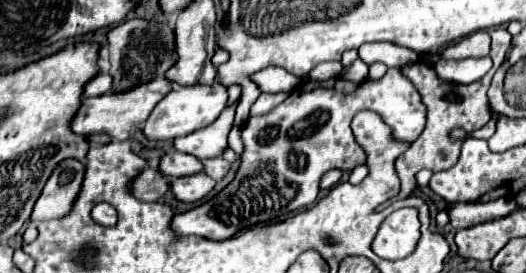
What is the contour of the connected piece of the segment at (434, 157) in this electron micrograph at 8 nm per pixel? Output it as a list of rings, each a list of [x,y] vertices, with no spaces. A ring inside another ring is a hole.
[[[499,28],[490,32],[492,41],[492,49],[489,56],[492,59],[493,66],[482,79],[474,84],[456,84],[456,82],[446,82],[446,80],[440,80],[434,66],[428,64],[426,60],[418,60],[414,64],[408,64],[408,66],[402,66],[400,70],[404,72],[404,76],[414,84],[414,88],[418,90],[418,94],[422,96],[422,102],[426,104],[426,110],[428,110],[428,122],[426,122],[426,128],[424,132],[420,134],[420,138],[414,141],[414,144],[410,144],[410,148],[398,158],[398,162],[394,164],[396,166],[396,172],[398,172],[398,178],[402,180],[402,188],[398,192],[396,198],[388,200],[386,204],[382,204],[378,210],[384,210],[384,206],[392,204],[394,200],[402,200],[406,196],[412,194],[412,190],[416,188],[416,172],[422,170],[422,168],[428,168],[432,172],[440,172],[440,170],[446,170],[446,168],[452,168],[452,164],[458,162],[458,154],[460,154],[460,144],[462,142],[450,142],[450,136],[448,132],[456,126],[472,132],[472,130],[478,130],[482,128],[488,120],[490,120],[490,104],[488,104],[487,91],[491,85],[492,78],[497,69],[504,62],[504,56],[506,56],[506,50],[510,48],[510,32],[506,28]]]

